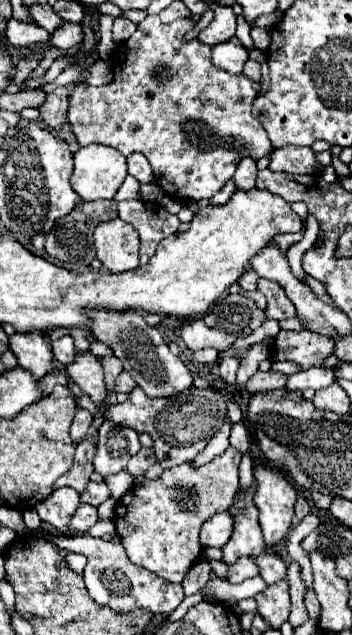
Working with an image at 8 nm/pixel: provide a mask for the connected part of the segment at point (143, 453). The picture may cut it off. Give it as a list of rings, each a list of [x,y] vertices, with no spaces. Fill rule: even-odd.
[[[142,447],[128,463],[128,471],[138,477],[138,475],[144,475],[152,465],[156,463],[156,457],[154,457],[154,451],[150,447]]]

